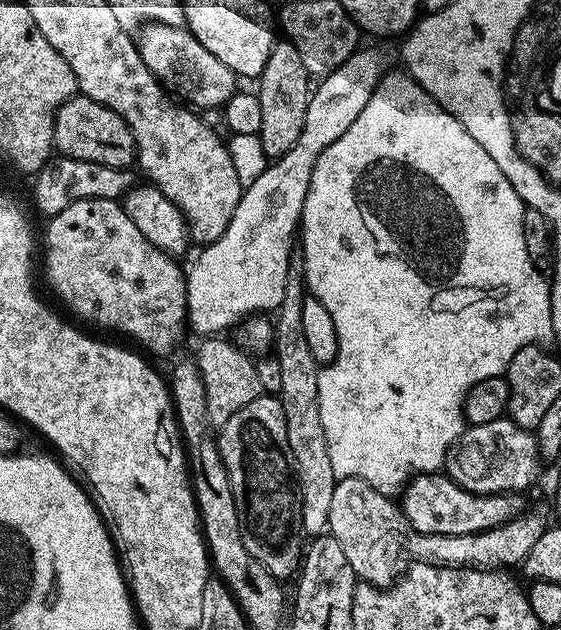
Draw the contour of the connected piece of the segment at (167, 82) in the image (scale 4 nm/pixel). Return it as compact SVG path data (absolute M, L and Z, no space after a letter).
M148 23L141 29L144 30L140 37L138 33L138 48L146 67L165 90L171 91L181 102L200 111L219 110L232 98L232 94L237 92L236 73L230 71L230 67L226 67L222 59L210 55L210 51L206 51L206 47L202 47L202 43L198 43L198 39L194 39L194 35L189 33L187 28Z

